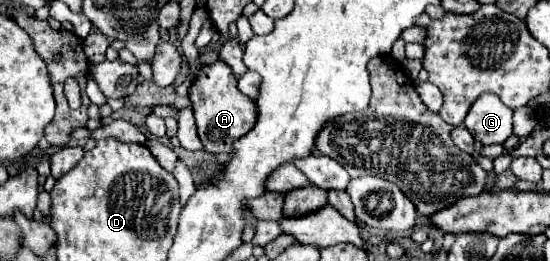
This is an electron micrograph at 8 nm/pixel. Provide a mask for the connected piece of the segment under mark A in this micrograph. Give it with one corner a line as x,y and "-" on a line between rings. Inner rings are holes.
220,59
210,65
204,65
204,69
190,85
188,93
204,149
212,155
232,155
232,143
244,133
248,133
256,123
256,103
238,91
236,75

